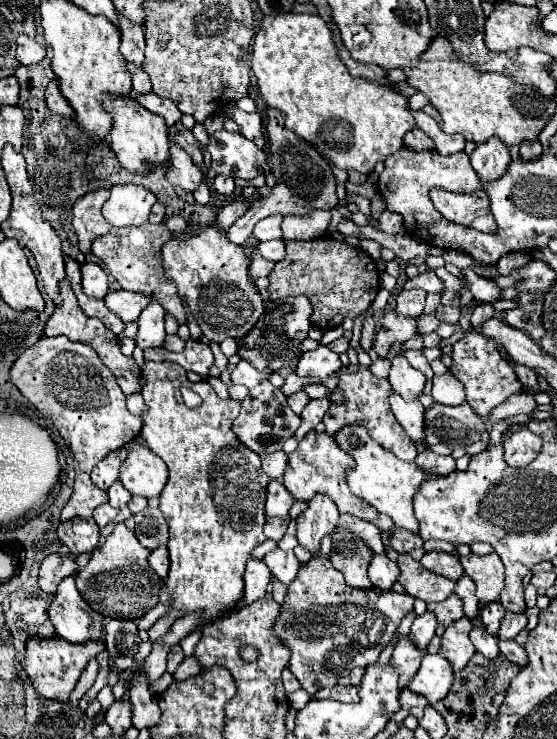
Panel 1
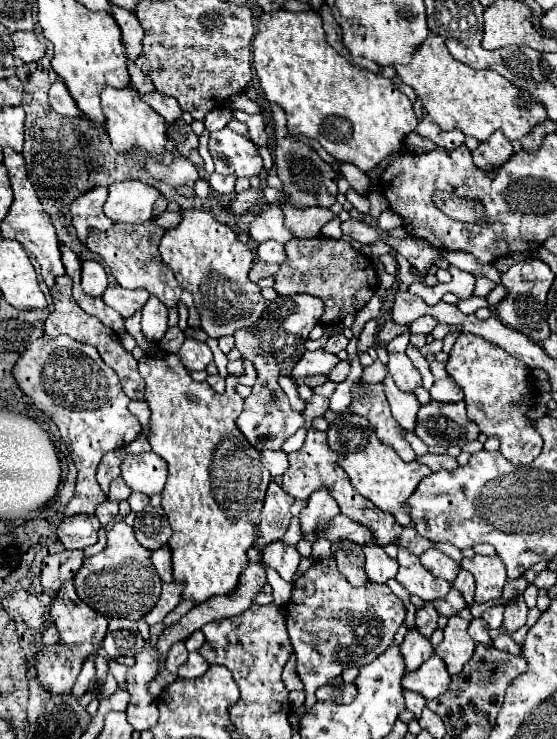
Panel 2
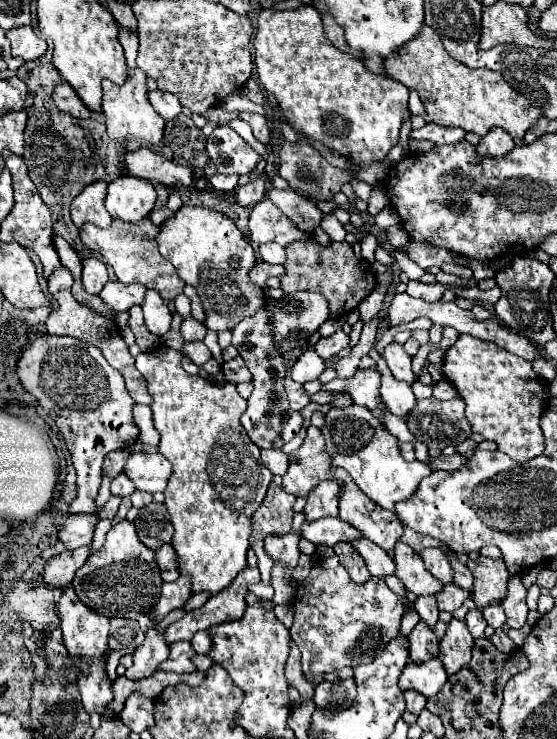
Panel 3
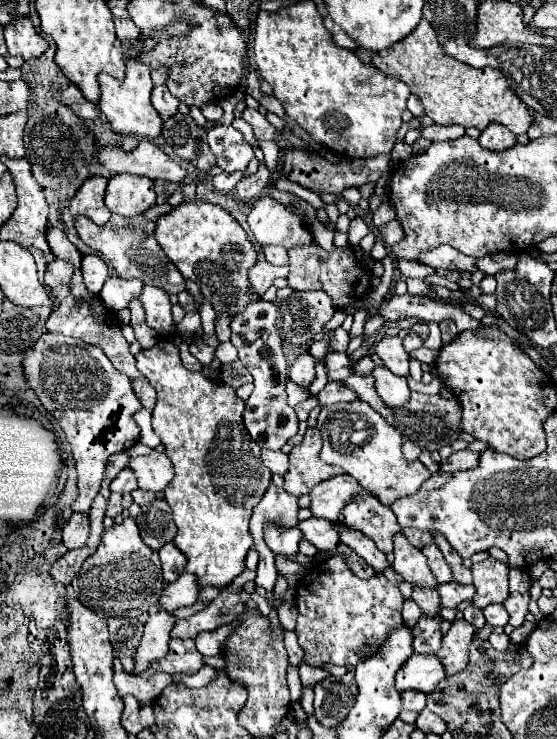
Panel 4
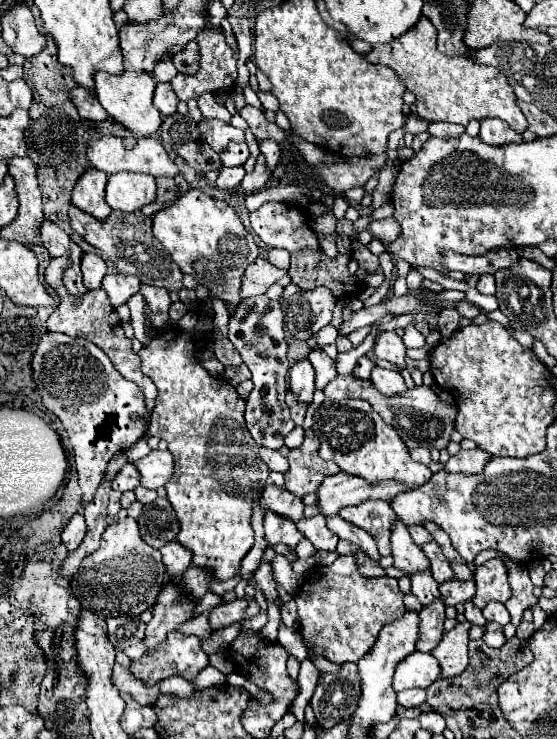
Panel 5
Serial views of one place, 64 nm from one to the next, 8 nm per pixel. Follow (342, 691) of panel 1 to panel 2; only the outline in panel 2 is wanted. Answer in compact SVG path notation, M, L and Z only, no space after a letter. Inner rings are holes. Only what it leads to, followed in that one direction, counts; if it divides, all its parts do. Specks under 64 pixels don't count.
M340 684L340 686L322 686L316 690L318 700L334 700L338 704L350 704L356 698L356 686L354 684Z

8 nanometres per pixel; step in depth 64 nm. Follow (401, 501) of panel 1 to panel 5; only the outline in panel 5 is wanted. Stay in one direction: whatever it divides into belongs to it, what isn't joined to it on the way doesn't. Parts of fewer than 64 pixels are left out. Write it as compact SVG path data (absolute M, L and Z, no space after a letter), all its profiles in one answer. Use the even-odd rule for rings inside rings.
M346 400L338 406L332 402L324 402L314 412L314 420L316 424L312 426L312 430L322 444L320 458L336 462L348 474L360 476L370 484L382 480L396 480L412 490L420 488L432 476L428 466L410 458L406 444L402 442L398 432L392 430L392 426L388 426L366 400Z

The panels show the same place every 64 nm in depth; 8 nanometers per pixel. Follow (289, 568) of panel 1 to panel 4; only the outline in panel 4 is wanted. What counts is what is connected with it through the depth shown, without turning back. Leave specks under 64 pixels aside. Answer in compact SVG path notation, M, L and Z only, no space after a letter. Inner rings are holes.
M266 526L264 528L266 546L274 554L282 556L296 556L298 542L302 540L302 532L298 528L280 528L280 526Z

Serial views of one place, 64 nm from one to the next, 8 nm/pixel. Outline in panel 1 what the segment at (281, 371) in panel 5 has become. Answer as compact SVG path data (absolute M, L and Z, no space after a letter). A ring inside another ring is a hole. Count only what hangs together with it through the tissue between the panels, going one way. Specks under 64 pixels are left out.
M268 382L258 384L256 388L250 390L248 398L242 400L242 408L240 408L240 416L234 420L232 432L236 434L236 438L240 438L240 442L244 446L248 446L252 452L262 454L262 452L276 452L282 450L282 444L294 436L296 428L300 426L300 418L292 412L292 408L288 408L286 396L274 388Z

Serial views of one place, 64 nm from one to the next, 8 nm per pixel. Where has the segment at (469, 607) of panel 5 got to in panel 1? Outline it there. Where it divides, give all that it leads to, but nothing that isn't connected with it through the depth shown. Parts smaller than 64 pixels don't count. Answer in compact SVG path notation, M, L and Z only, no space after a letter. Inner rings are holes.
M474 626L474 630L470 632L470 640L476 648L476 652L480 652L484 658L492 660L492 658L498 658L500 650L498 650L498 638L496 636L490 636L484 626Z

